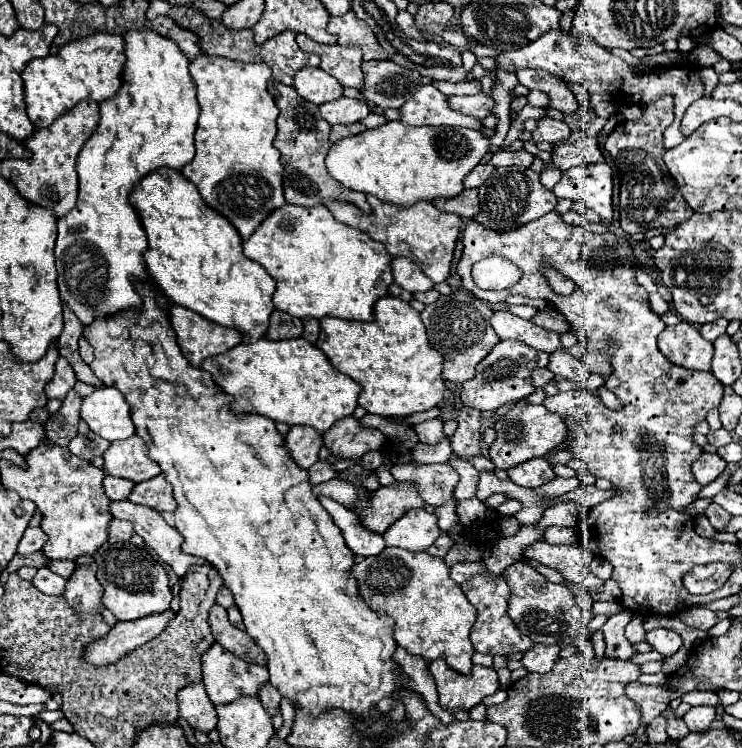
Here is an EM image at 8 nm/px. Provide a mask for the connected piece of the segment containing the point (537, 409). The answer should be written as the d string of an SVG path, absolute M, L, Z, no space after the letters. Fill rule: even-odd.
M519 402L503 418L499 418L495 422L495 430L497 430L497 440L489 448L489 456L497 470L511 470L513 466L523 464L531 458L545 456L547 452L557 448L567 436L567 428L561 418L547 412L543 406L533 406L525 402Z

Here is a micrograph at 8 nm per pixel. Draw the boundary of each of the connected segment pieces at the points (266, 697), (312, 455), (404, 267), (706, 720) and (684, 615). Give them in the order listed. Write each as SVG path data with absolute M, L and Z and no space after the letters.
M267 682L263 688L263 698L259 698L261 700L261 704L263 704L263 708L265 708L265 712L273 718L273 716L277 716L279 714L279 702L281 702L281 694Z
M291 426L289 434L285 436L285 448L297 466L309 468L317 460L321 434L315 434L315 430L309 426Z
M393 258L391 266L393 266L395 282L411 294L427 292L435 286L431 282L431 278L427 278L427 274L423 274L423 270L415 262L411 262L409 258Z
M695 706L683 716L683 720L691 732L709 730L711 722L715 720L715 708L713 706Z
M695 606L695 608L687 608L679 614L679 618L687 624L687 626L695 626L699 630L709 630L711 626L715 626L719 622L717 612L705 608L705 606Z

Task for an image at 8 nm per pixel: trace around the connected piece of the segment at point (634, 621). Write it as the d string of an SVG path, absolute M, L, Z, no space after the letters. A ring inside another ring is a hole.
M633 616L631 618L631 622L627 624L627 628L625 628L625 636L633 642L633 644L637 644L637 642L643 642L645 640L645 628L643 628L643 622L641 622L641 616Z

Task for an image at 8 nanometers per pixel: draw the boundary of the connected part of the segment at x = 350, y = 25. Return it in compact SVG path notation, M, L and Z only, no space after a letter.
M349 10L343 16L331 16L327 30L339 38L339 46L359 46L363 60L385 60L387 52L377 44L371 28Z

